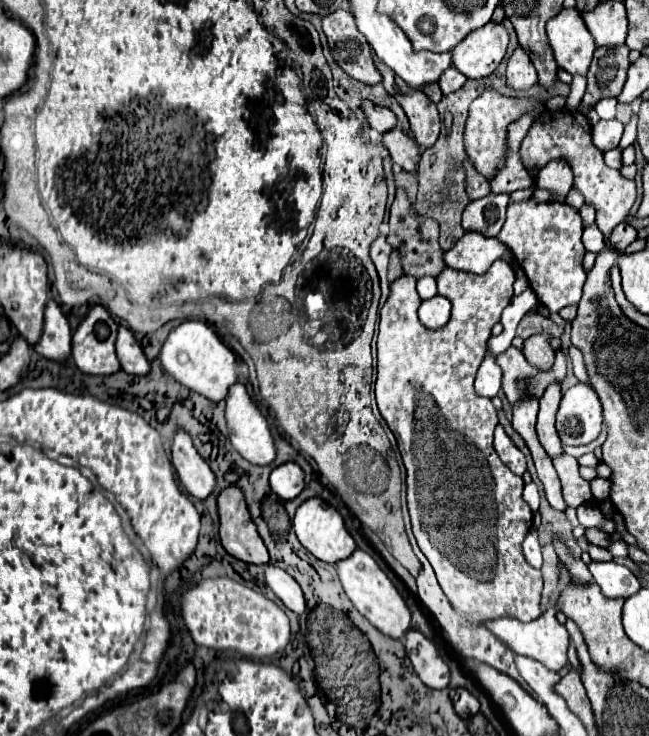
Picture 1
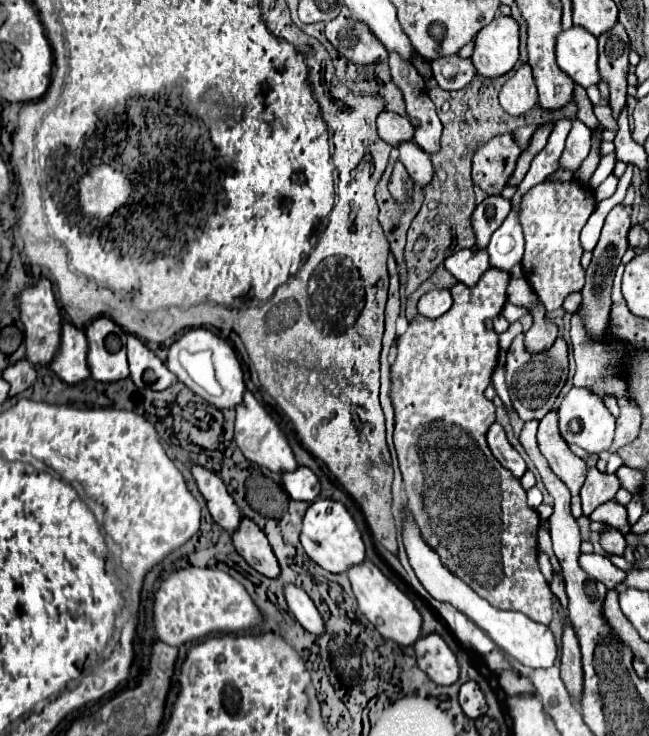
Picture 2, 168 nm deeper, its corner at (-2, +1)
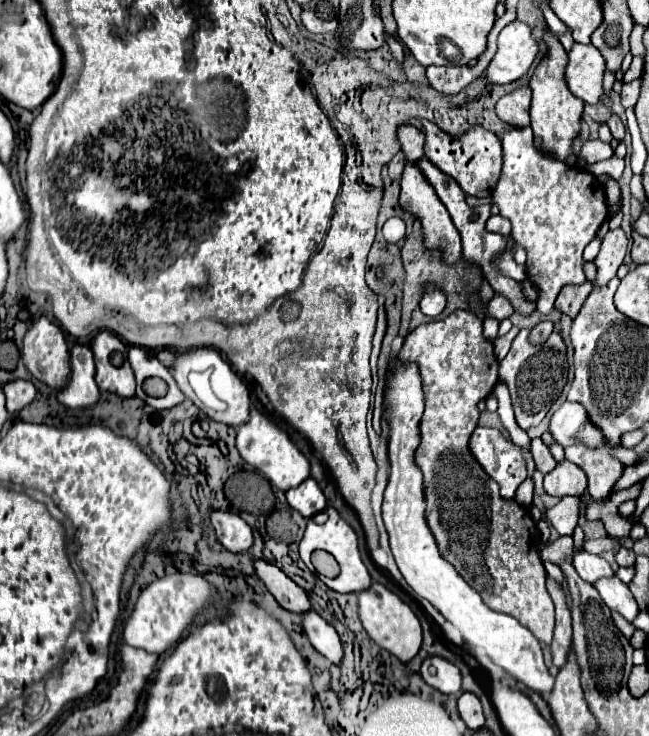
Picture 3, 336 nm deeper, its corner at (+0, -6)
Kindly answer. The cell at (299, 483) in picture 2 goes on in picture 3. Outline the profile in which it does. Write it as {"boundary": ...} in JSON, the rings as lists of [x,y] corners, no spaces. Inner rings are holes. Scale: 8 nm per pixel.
{"boundary":[[[308,477],[306,483],[302,483],[302,487],[294,487],[290,491],[286,491],[286,499],[288,499],[290,507],[296,509],[306,519],[310,519],[316,513],[326,509],[326,497],[312,477]]]}

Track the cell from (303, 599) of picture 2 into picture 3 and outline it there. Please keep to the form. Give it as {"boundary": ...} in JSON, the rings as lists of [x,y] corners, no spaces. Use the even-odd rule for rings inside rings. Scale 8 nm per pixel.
{"boundary":[[[308,611],[302,615],[304,621],[304,631],[312,643],[312,647],[322,653],[330,663],[340,665],[344,657],[344,649],[340,643],[340,637],[330,623],[326,623],[316,611]]]}

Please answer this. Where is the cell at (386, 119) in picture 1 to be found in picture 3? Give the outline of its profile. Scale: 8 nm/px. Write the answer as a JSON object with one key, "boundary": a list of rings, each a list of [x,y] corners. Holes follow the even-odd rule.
{"boundary":[[[402,125],[398,129],[398,141],[402,143],[402,151],[406,153],[406,159],[410,163],[416,163],[418,159],[424,157],[424,131],[412,127],[412,125]]]}

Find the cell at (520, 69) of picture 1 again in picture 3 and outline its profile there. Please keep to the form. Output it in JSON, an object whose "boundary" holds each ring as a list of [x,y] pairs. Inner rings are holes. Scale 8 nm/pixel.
{"boundary":[[[520,87],[508,95],[504,95],[502,99],[498,99],[496,103],[496,113],[498,117],[508,123],[510,127],[528,127],[530,125],[530,89],[528,87]]]}

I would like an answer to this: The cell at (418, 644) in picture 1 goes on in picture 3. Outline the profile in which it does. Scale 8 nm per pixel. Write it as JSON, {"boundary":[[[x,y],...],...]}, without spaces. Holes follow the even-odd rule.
{"boundary":[[[426,657],[422,661],[420,675],[430,687],[434,687],[446,695],[460,693],[460,689],[462,689],[462,677],[460,677],[458,667],[442,657]]]}

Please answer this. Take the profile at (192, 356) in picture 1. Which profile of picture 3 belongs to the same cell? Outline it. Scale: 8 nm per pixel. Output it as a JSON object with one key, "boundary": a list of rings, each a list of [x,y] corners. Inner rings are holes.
{"boundary":[[[202,347],[202,349],[190,349],[182,353],[172,367],[172,375],[178,387],[182,389],[182,393],[198,409],[202,409],[212,421],[230,427],[240,427],[242,423],[246,423],[250,413],[250,393],[242,383],[242,379],[232,371],[232,367],[224,361],[224,357],[216,349]]]}

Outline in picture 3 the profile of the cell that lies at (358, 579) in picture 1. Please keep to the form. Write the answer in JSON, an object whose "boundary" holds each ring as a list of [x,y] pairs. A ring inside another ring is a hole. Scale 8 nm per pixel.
{"boundary":[[[372,583],[370,589],[360,591],[358,601],[360,601],[360,621],[366,629],[366,633],[370,635],[370,639],[378,647],[382,647],[388,653],[392,653],[394,657],[398,657],[402,663],[408,663],[422,645],[422,627],[420,627],[418,617],[414,615],[414,611],[398,595],[394,595],[380,583]]]}

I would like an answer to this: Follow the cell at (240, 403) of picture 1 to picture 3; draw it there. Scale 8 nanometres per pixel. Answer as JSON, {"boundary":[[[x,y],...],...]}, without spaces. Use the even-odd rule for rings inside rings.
{"boundary":[[[256,409],[250,411],[250,421],[238,427],[236,447],[242,459],[254,469],[258,469],[270,481],[270,485],[274,485],[280,491],[298,487],[304,479],[310,477],[310,461],[306,459],[306,455],[290,441],[290,437],[278,425],[274,425]]]}

